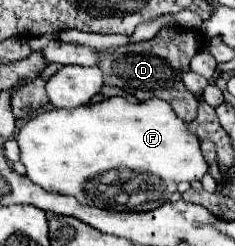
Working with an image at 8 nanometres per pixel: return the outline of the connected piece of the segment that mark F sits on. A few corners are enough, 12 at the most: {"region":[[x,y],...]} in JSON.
{"region":[[163,99],[31,117],[27,177],[151,211],[207,173]]}

